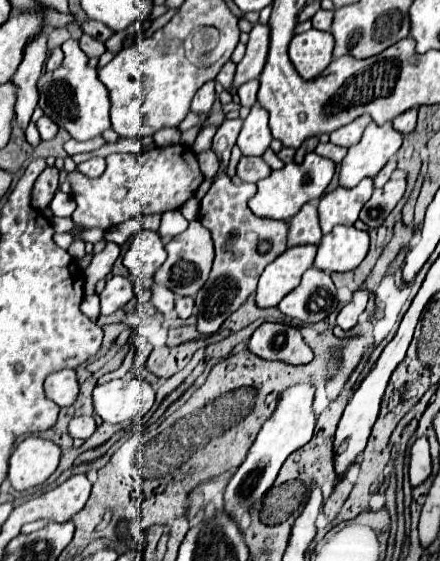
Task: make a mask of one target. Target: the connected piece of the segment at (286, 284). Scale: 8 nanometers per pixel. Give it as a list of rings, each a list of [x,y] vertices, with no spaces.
[[[315,245],[293,247],[287,249],[273,263],[269,263],[259,277],[259,285],[255,291],[257,307],[277,307],[279,301],[299,285],[301,275],[313,265],[315,251]]]

